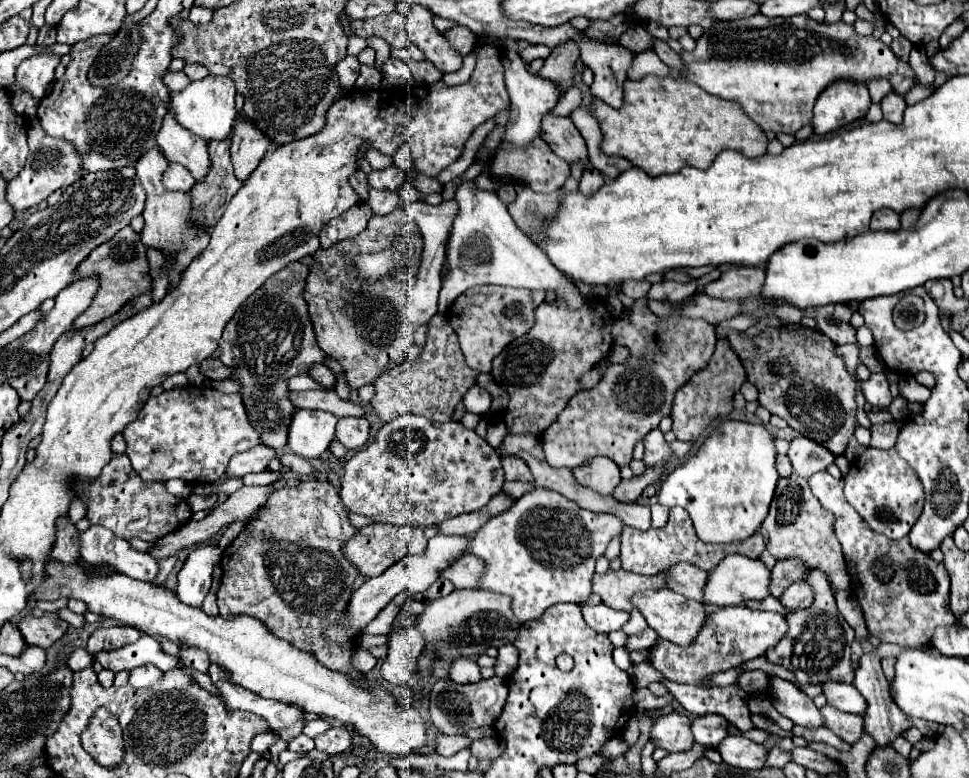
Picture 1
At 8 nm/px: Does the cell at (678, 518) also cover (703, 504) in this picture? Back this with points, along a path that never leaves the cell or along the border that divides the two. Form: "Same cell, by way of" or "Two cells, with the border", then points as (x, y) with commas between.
Two cells, with the border (670, 509), (674, 507), (685, 508), (689, 516), (691, 516), (697, 536), (706, 543), (728, 544), (746, 540), (753, 536), (753, 534), (758, 533)

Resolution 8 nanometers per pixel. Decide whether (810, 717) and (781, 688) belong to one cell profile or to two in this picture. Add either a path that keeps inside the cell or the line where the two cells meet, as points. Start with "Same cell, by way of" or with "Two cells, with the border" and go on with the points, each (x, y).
Same cell, by way of (791, 706)

